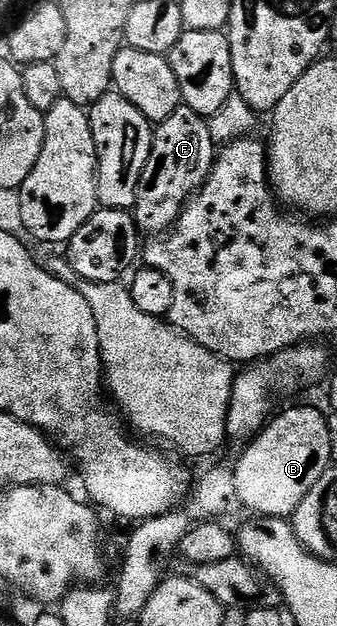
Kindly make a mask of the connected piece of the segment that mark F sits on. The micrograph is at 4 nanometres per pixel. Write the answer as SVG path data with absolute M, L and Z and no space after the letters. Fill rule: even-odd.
M181 104L177 112L169 116L169 120L154 127L149 160L141 172L133 207L135 224L144 235L159 236L170 231L182 214L183 207L211 175L217 157L217 145L207 126L210 126L208 119Z

